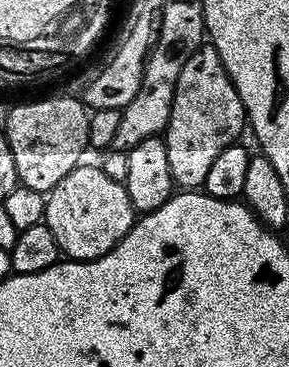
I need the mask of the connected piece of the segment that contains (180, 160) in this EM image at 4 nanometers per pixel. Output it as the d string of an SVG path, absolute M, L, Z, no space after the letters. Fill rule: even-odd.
M202 43L200 48L187 58L183 71L179 73L179 82L175 82L175 98L171 102L171 118L167 122L163 139L167 146L167 166L171 166L171 178L174 185L181 190L197 190L204 185L215 158L227 150L227 146L242 139L241 131L246 131L247 117L245 107L223 66L223 58L213 49L212 44Z

